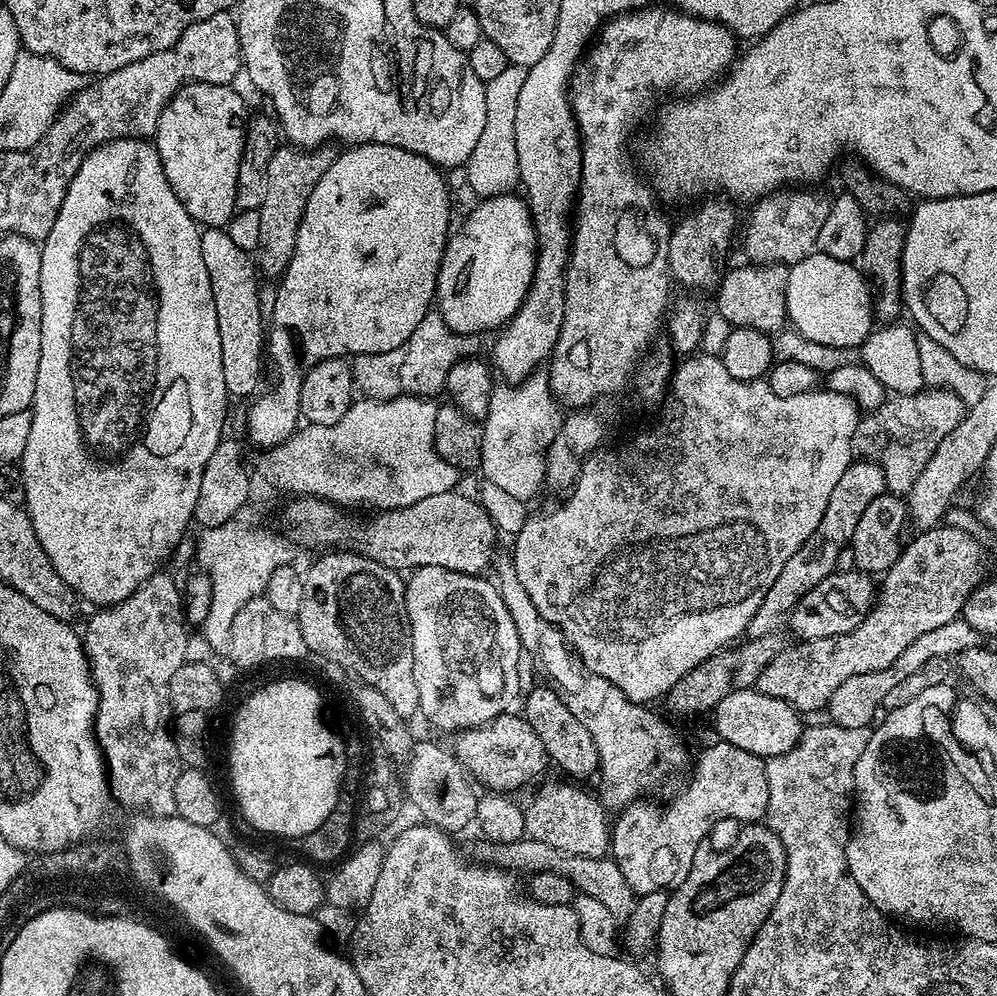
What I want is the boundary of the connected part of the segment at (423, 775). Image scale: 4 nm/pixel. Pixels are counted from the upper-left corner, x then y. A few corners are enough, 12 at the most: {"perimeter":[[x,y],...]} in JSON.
{"perimeter":[[413,743],[402,772],[419,819],[457,834],[477,789],[455,751]]}

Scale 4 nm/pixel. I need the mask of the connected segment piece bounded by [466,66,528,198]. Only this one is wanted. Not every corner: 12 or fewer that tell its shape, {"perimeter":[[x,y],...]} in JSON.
{"perimeter":[[527,68],[484,86],[486,124],[470,154],[477,197],[517,187],[514,114]]}

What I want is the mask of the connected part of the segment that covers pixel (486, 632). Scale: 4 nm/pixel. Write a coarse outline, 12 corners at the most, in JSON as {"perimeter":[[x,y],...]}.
{"perimeter":[[415,569],[404,601],[419,715],[505,715],[522,643],[497,585]]}

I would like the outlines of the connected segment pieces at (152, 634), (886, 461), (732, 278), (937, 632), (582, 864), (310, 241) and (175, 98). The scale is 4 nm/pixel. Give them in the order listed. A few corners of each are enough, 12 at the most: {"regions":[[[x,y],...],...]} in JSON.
{"regions":[[[155,572],[83,629],[111,795],[174,816],[186,600]],[[958,394],[893,395],[856,427],[855,451],[907,494],[962,422]],[[785,264],[729,267],[715,315],[779,333],[789,323]],[[963,618],[922,634],[886,670],[846,678],[827,719],[868,728],[890,690],[932,659],[979,648]],[[531,838],[484,842],[485,861],[513,873],[557,872],[618,922],[638,897],[616,861],[566,854]],[[385,144],[318,178],[279,277],[248,436],[307,372],[383,354],[433,311],[452,204]],[[184,84],[162,110],[162,170],[205,229],[236,212],[250,109]]]}

